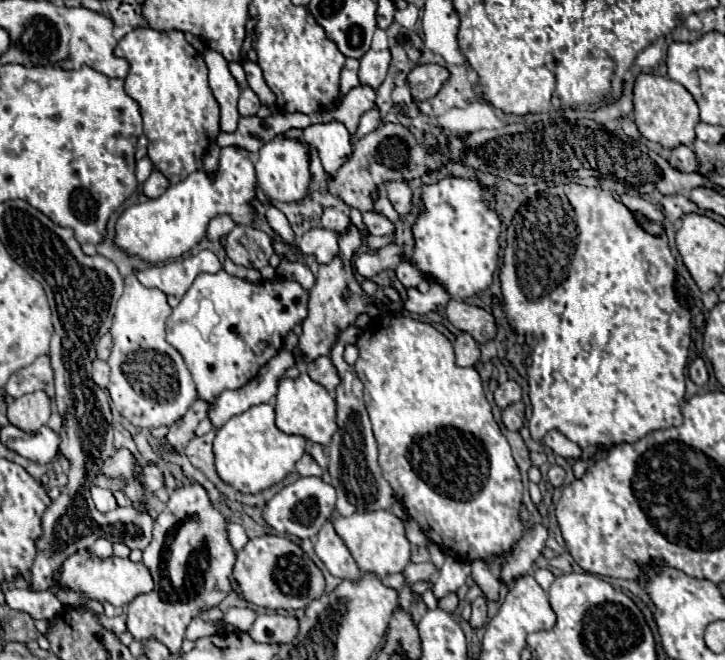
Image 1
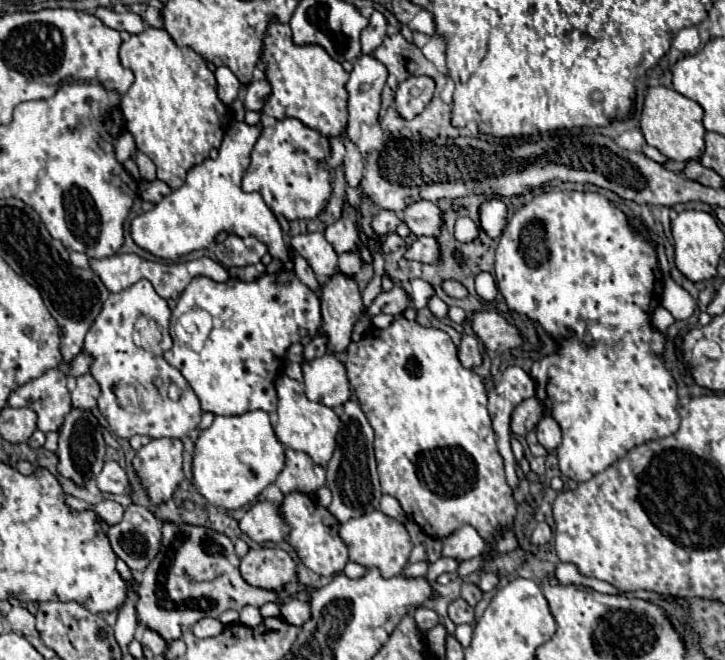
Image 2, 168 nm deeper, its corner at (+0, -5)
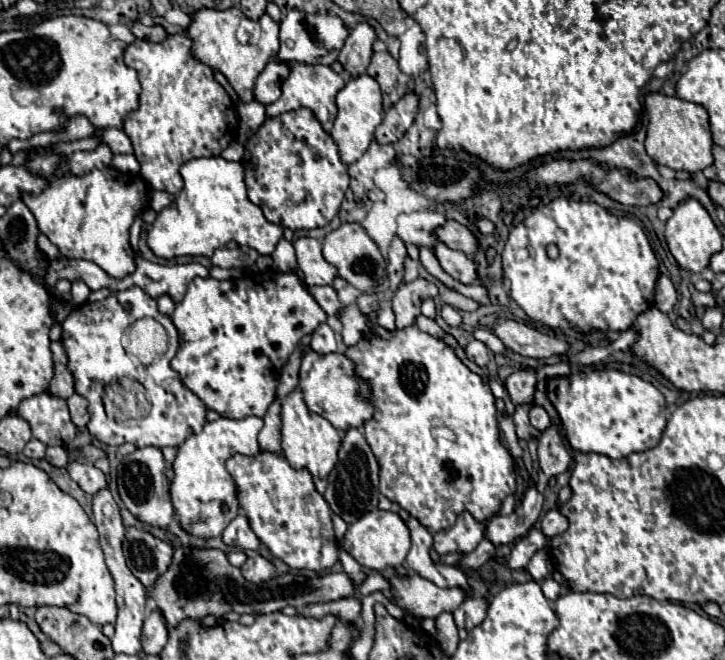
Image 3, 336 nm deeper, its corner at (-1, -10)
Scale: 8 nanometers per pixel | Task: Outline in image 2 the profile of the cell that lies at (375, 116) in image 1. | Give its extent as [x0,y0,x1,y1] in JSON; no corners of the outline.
[346,56,388,142]

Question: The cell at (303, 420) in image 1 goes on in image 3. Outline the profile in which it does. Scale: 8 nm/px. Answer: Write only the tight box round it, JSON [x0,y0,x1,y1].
[281,389,341,479]

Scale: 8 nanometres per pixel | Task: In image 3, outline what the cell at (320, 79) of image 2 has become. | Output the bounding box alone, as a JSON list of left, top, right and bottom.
[265,63,345,133]

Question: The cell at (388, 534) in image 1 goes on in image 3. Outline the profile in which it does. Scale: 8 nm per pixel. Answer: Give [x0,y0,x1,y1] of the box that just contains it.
[341,509,411,571]

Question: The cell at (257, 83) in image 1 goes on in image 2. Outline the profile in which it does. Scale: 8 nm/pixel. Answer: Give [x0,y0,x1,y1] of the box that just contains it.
[132,124,292,270]

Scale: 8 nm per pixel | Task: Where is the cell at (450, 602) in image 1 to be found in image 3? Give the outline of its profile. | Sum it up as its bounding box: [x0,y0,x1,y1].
[453,597,487,629]

